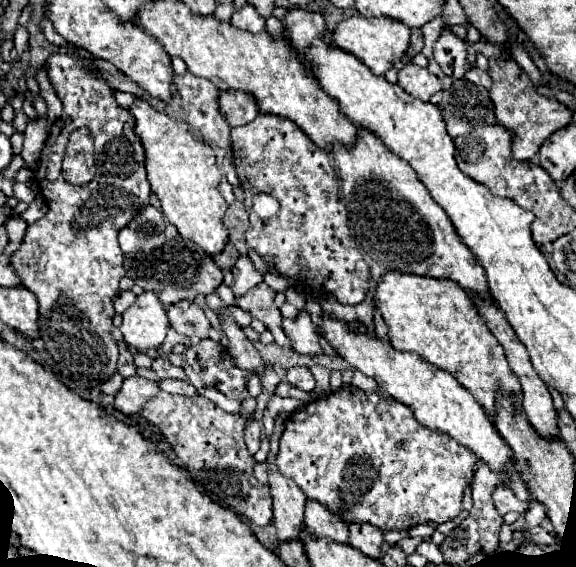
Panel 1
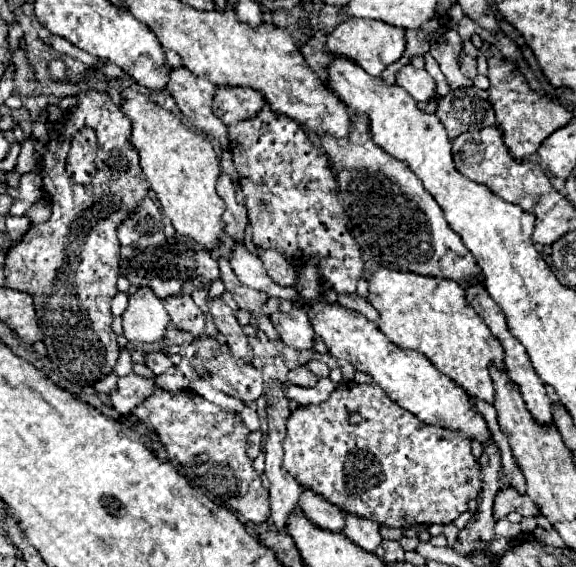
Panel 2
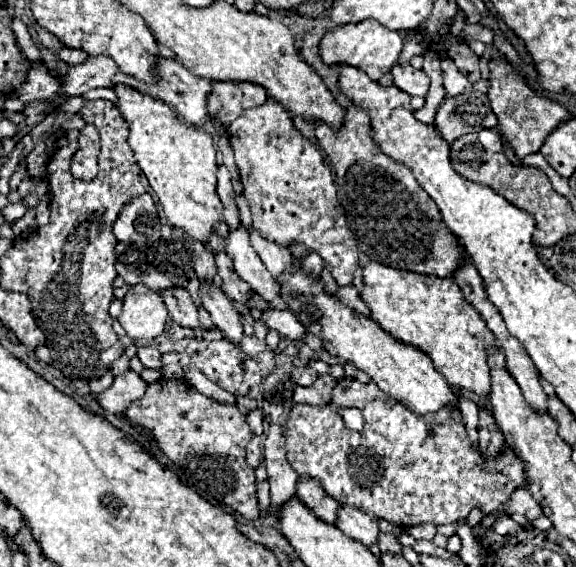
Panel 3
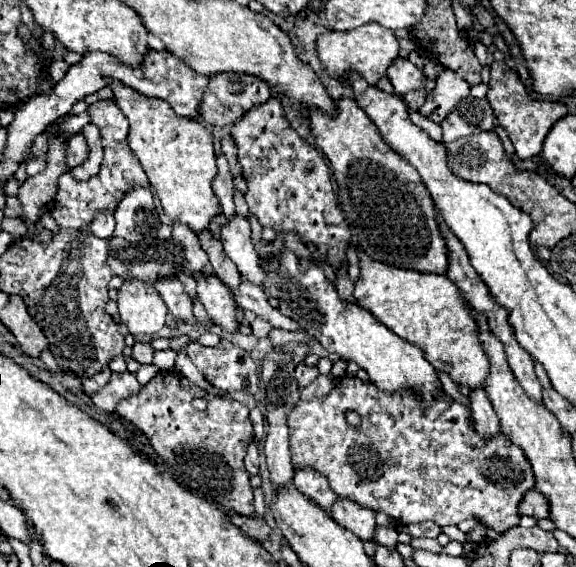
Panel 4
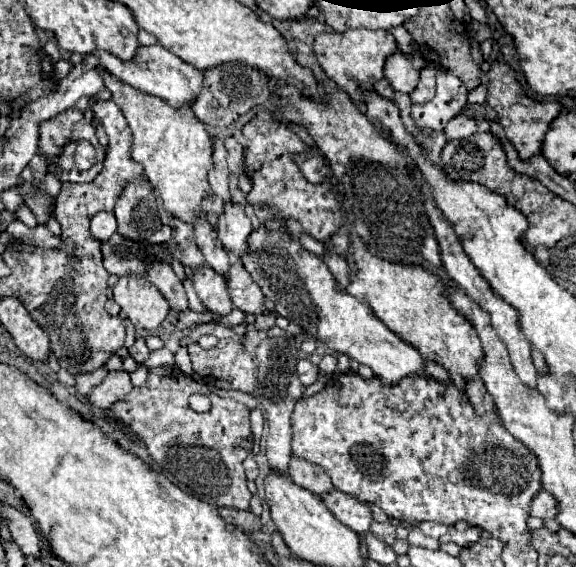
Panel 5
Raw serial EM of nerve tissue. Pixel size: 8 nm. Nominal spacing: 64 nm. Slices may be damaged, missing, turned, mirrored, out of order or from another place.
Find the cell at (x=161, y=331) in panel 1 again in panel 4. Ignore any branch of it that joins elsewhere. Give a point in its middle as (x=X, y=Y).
(x=141, y=308)

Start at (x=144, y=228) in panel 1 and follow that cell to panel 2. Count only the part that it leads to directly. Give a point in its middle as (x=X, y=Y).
(x=145, y=228)

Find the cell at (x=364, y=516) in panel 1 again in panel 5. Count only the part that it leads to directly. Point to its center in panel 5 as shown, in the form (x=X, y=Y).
(x=417, y=450)

